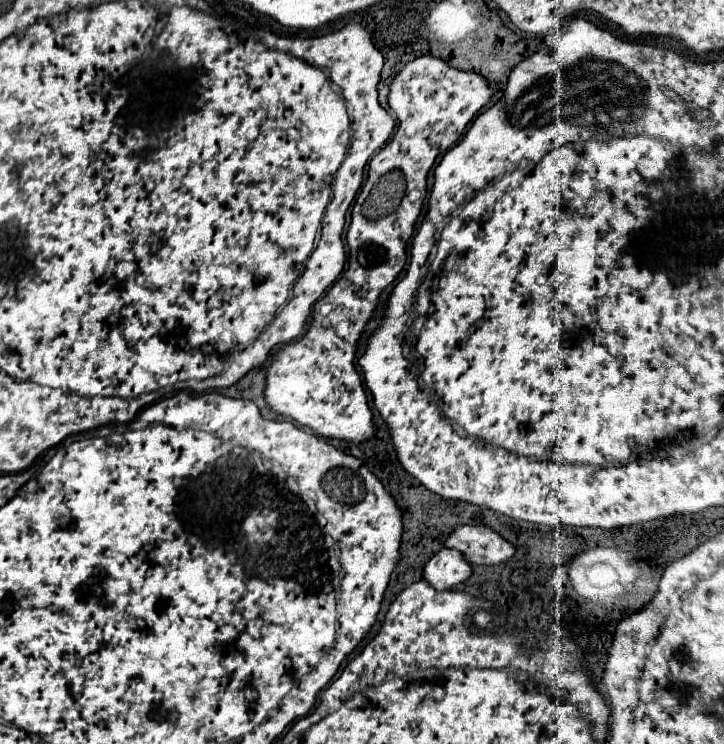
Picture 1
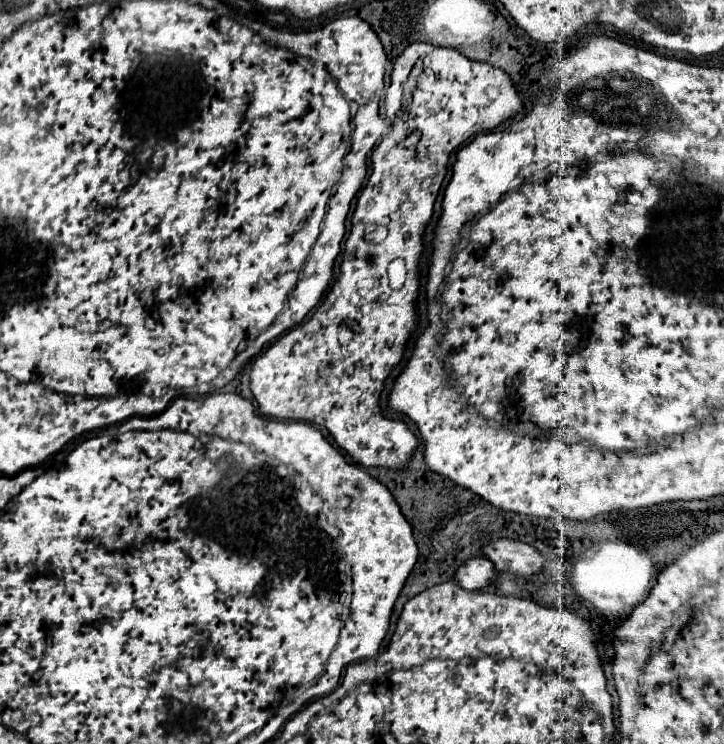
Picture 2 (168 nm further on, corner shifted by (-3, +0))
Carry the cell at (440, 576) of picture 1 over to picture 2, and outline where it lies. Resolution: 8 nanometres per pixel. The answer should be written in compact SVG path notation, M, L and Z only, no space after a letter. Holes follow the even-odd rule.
M471 558L455 574L455 582L465 590L477 592L497 580L497 570L489 558Z

